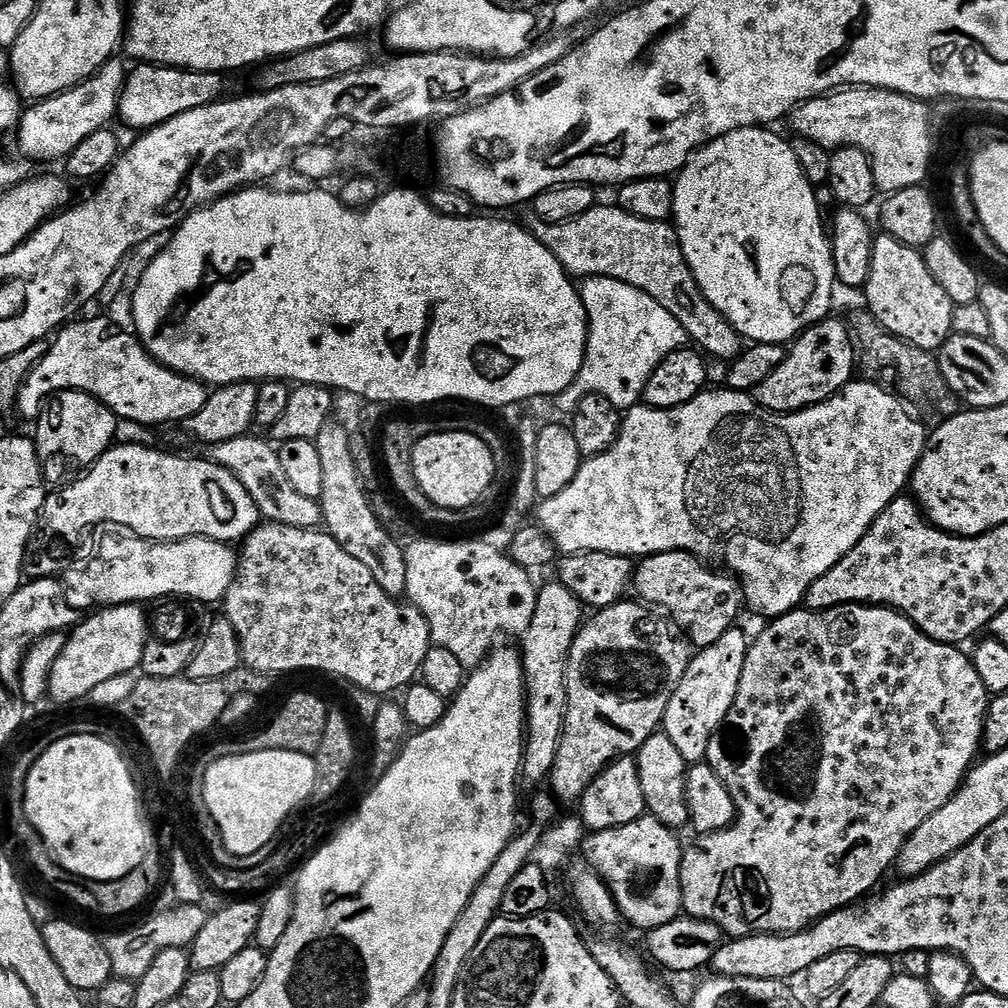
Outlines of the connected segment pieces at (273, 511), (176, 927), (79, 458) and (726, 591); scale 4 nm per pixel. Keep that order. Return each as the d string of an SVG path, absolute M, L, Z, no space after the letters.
M245 434L221 444L211 445L206 452L207 459L230 470L230 474L234 474L234 478L242 482L242 486L246 486L246 494L254 498L265 521L295 528L319 529L324 523L319 503L294 490L294 485L287 480L286 473L282 470L282 462L278 462L276 448L267 439L259 440L252 435Z
M180 904L169 912L160 912L157 916L149 918L145 924L140 924L137 928L128 928L125 932L120 932L117 936L104 936L102 943L108 961L112 967L113 976L121 976L124 980L140 980L146 970L150 970L150 962L162 954L162 950L167 948L184 948L191 945L194 938L198 938L198 930L208 921L209 913L203 912L203 907L194 904Z
M75 390L58 392L45 400L34 423L36 423L36 436L34 435L36 456L40 459L44 479L49 485L56 483L59 485L61 483L59 480L63 476L71 477L95 464L96 459L113 447L117 439L115 436L118 417L102 401Z
M656 552L643 557L634 568L635 595L649 606L665 608L660 610L685 628L683 631L697 649L718 642L718 638L739 621L736 619L740 616L740 608L742 612L746 604L744 590L737 577L731 574L715 576L711 570L689 552Z

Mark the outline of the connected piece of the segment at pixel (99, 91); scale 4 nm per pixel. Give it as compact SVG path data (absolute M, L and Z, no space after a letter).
M120 58L107 60L95 76L75 84L57 96L33 103L23 109L20 123L15 129L16 144L20 147L19 155L32 160L63 161L94 130L106 128L117 119L120 106L120 91L124 89L126 67Z

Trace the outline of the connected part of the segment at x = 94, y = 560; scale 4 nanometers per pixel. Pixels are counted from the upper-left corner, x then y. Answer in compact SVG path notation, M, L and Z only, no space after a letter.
M116 534L113 540L104 540L100 549L85 562L81 568L72 566L63 573L62 583L64 597L70 606L77 610L99 610L113 608L115 604L139 604L144 600L155 602L163 600L165 596L183 598L185 601L197 600L200 604L219 605L225 593L236 577L238 556L231 552L229 545L222 540L211 540L205 536L191 536L185 540L144 540L141 536L131 534Z

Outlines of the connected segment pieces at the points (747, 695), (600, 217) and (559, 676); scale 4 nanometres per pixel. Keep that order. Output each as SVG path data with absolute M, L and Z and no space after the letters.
M843 604L837 608L830 608L826 612L793 610L784 616L777 616L771 622L765 624L768 625L757 636L754 636L754 639L749 643L748 653L746 654L746 666L742 670L742 682L738 682L738 694L734 698L734 706L730 706L730 714L726 714L720 729L714 734L714 738L710 738L710 746L708 747L706 763L716 771L718 778L726 786L726 790L736 807L736 819L733 820L728 828L724 828L721 832L710 832L701 835L697 839L700 840L697 844L692 844L689 848L687 845L683 849L680 861L683 911L694 920L705 920L711 924L716 924L720 928L721 933L728 938L801 932L802 929L808 928L811 924L815 924L817 920L822 919L823 916L829 916L830 913L837 912L839 908L847 908L849 904L857 903L861 898L867 897L873 891L871 888L887 874L888 868L890 872L890 869L895 865L896 859L900 856L902 846L908 841L910 834L914 834L914 830L918 830L918 826L922 826L922 822L926 822L926 818L930 818L930 814L934 814L934 810L942 810L942 806L946 806L946 802L950 802L952 795L963 784L964 777L968 774L968 769L973 767L974 761L977 759L976 751L979 753L982 748L984 719L988 713L988 701L990 699L990 694L986 690L982 678L978 678L978 670L972 664L972 656L969 653L960 652L964 650L961 650L954 644L939 644L937 640L925 634L922 629L916 628L914 622L907 620L895 608L886 608L874 604Z
M597 206L586 210L578 218L565 224L547 224L545 220L533 219L530 231L533 236L562 262L569 276L587 278L605 276L618 282L626 282L654 298L686 330L689 341L701 353L714 360L733 361L742 351L742 338L722 318L714 306L702 294L686 258L682 254L680 239L675 227L662 220L647 220L632 216L619 206L603 208Z
M558 582L539 585L534 606L534 618L526 626L518 644L520 665L524 668L526 693L526 731L524 733L523 783L540 784L552 775L554 758L564 733L568 705L568 655L574 638L585 623L585 605Z

